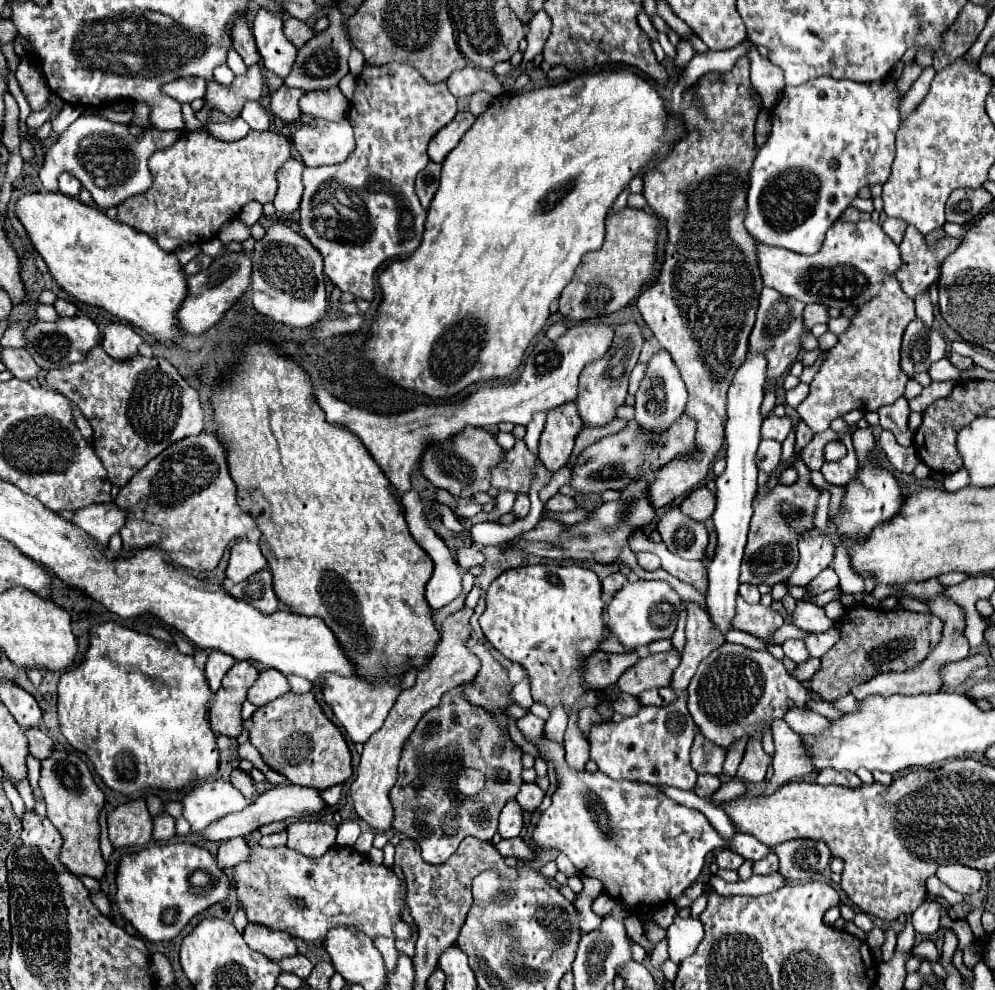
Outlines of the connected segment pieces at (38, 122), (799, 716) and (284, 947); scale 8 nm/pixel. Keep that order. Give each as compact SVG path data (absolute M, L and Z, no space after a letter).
M48 105L48 107L44 109L44 111L31 112L28 118L26 119L26 125L30 128L40 127L48 120L53 111L53 107L50 107L50 105Z
M788 709L784 721L798 735L816 735L828 727L828 719L808 709Z
M246 925L244 941L254 951L266 955L268 959L284 959L284 957L294 957L298 953L296 941L292 935L272 931L262 925Z

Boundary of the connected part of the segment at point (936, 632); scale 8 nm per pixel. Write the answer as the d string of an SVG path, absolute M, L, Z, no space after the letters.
M852 605L846 607L846 613L838 621L840 639L838 643L822 657L820 669L810 679L810 691L824 701L836 701L838 697L846 695L854 685L860 685L864 681L870 681L878 673L890 673L890 671L908 671L916 663L920 663L940 641L942 633L942 621L932 613L916 613L916 611L882 611L870 605Z

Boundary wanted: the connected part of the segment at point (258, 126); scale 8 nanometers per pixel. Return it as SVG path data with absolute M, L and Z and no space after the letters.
M248 101L242 109L242 115L240 115L248 125L250 129L254 131L264 131L269 128L270 118L262 105L256 103L256 101Z

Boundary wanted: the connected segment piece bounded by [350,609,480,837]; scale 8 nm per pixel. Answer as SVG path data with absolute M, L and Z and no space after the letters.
M460 609L454 615L446 617L446 621L442 623L442 631L444 631L442 641L438 643L434 657L418 673L416 685L412 689L404 689L398 695L398 699L396 699L394 707L390 709L382 729L376 735L372 735L370 741L364 745L362 759L360 759L360 765L356 769L356 779L350 787L350 795L352 795L352 801L354 801L356 813L376 833L382 833L386 837L392 837L392 833L394 833L394 829L392 829L394 813L392 813L392 805L390 805L390 799L388 799L388 791L392 789L392 785L396 783L396 777L398 777L398 761L400 761L400 751L402 751L404 741L414 731L420 717L440 703L442 693L470 681L480 669L480 659L476 659L476 655L472 655L466 649L466 639L472 633L472 627L468 623L472 613L474 613L472 609Z

